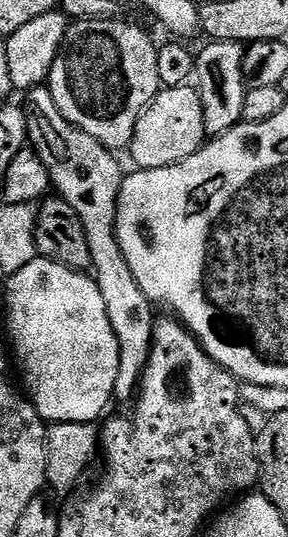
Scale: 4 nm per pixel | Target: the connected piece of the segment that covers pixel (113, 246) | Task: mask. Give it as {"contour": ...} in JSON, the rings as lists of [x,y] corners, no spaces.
{"contour":[[[50,87],[32,88],[26,93],[25,100],[30,147],[34,148],[51,176],[54,191],[75,211],[75,217],[85,230],[91,255],[90,271],[101,290],[101,298],[105,298],[113,334],[117,334],[119,369],[114,399],[134,401],[149,362],[157,315],[145,290],[137,286],[137,278],[133,278],[133,270],[129,270],[129,262],[125,262],[125,254],[115,234],[115,202],[120,199],[119,188],[124,184],[125,176],[112,149],[101,146],[97,138],[89,138],[89,134],[70,124],[61,110],[57,110]]]}

